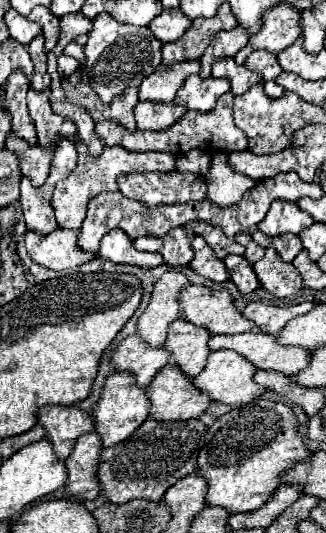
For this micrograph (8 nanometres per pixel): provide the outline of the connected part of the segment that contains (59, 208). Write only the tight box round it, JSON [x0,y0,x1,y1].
[52,142,174,230]

